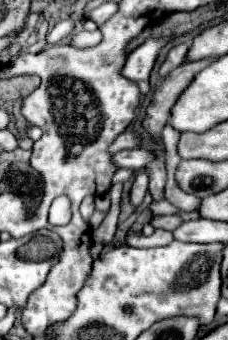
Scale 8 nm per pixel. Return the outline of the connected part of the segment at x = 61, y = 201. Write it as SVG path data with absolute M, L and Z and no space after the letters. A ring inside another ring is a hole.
M59 196L49 209L49 222L53 225L66 225L71 218L70 201L66 196Z

